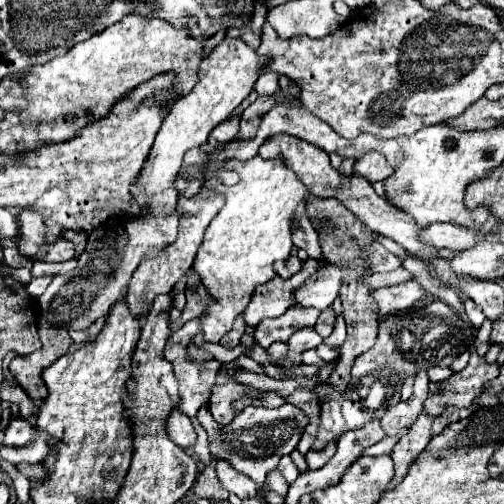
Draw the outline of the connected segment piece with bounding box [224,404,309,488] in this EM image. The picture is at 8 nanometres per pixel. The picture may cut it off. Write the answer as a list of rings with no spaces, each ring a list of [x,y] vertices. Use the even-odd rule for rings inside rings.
[[[283,404],[279,408],[247,406],[229,426],[224,428],[229,440],[239,440],[237,448],[233,448],[233,452],[225,456],[237,470],[247,474],[259,488],[263,488],[267,472],[271,472],[277,466],[281,456],[295,450],[307,424],[309,424],[307,414],[293,404]],[[271,452],[273,452],[273,458],[271,458]]]

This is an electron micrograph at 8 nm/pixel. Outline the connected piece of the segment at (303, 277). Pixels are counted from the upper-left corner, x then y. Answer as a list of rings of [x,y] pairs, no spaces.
[[[307,260],[305,268],[297,272],[293,278],[273,278],[271,282],[257,286],[247,310],[245,310],[245,322],[249,326],[257,326],[265,318],[277,318],[285,314],[287,308],[295,304],[295,290],[299,290],[317,270],[321,268],[319,260]]]

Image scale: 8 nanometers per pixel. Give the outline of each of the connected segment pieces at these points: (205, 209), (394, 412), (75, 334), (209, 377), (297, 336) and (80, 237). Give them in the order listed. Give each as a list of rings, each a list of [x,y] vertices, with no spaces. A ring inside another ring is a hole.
[[[203,188],[193,198],[179,198],[177,200],[179,238],[173,244],[165,246],[165,250],[157,258],[151,258],[151,260],[141,262],[141,266],[133,272],[133,278],[131,278],[131,284],[129,284],[129,292],[125,296],[125,302],[129,304],[129,308],[131,308],[131,312],[135,316],[141,316],[141,314],[149,312],[155,296],[169,294],[173,290],[173,286],[179,282],[179,278],[183,278],[183,274],[191,268],[191,264],[195,260],[195,254],[197,254],[197,248],[199,248],[199,244],[203,240],[205,228],[209,226],[211,218],[221,210],[223,202],[225,202],[225,198],[223,198],[221,192],[207,190],[207,188]]]
[[[419,370],[415,376],[413,396],[405,402],[399,402],[393,408],[387,408],[383,418],[381,418],[381,426],[383,426],[387,436],[395,436],[399,430],[409,428],[417,420],[417,416],[423,410],[423,402],[427,400],[427,386],[429,386],[427,372]]]
[[[99,318],[97,322],[93,322],[93,326],[89,326],[89,328],[85,328],[85,330],[69,330],[69,334],[71,334],[73,342],[79,342],[79,344],[91,342],[91,340],[97,338],[99,330],[103,328],[103,322],[105,322],[105,318]]]
[[[205,316],[193,318],[191,322],[183,324],[179,330],[175,330],[175,332],[173,332],[173,336],[169,338],[167,346],[165,346],[165,358],[173,364],[173,372],[175,372],[177,380],[179,380],[181,402],[179,402],[179,406],[177,406],[177,408],[179,408],[181,412],[185,412],[189,418],[195,418],[197,410],[199,410],[201,406],[205,406],[205,404],[207,404],[209,394],[211,394],[211,388],[213,388],[213,384],[215,384],[215,376],[217,376],[217,372],[219,372],[219,368],[221,368],[221,362],[219,362],[217,358],[209,358],[209,360],[195,360],[195,358],[191,358],[191,356],[189,356],[189,352],[187,352],[189,342],[191,342],[191,340],[193,340],[193,336],[201,330],[201,318],[205,318]]]
[[[307,326],[307,328],[297,330],[297,332],[289,338],[289,354],[287,354],[283,366],[285,366],[285,368],[291,368],[291,366],[301,364],[301,352],[315,348],[315,346],[319,346],[321,342],[323,342],[323,338],[317,334],[317,330],[313,330],[313,326]]]
[[[65,230],[65,234],[63,234],[67,240],[71,240],[73,244],[75,244],[75,252],[77,252],[77,256],[85,250],[85,244],[87,244],[87,234],[83,232],[71,232],[71,230]]]

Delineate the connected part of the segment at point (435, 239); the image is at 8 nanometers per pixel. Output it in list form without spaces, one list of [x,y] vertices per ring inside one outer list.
[[[429,224],[421,236],[421,242],[433,244],[437,248],[451,248],[451,250],[467,250],[475,246],[481,236],[481,230],[465,230],[461,226],[449,224]]]

